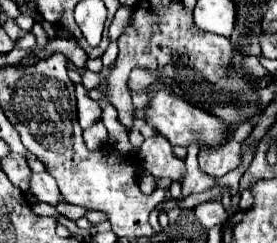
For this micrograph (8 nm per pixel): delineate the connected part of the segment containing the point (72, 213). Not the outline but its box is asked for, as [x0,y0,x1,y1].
[55,204,87,221]

